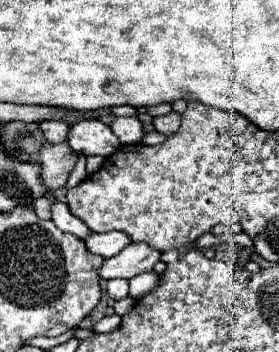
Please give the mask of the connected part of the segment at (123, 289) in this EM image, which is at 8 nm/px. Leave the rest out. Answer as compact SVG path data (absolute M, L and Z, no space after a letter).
M121 278L109 280L109 282L107 282L107 294L109 294L109 298L113 298L113 300L127 298L127 296L129 296L129 282L127 282L127 280L121 280Z

